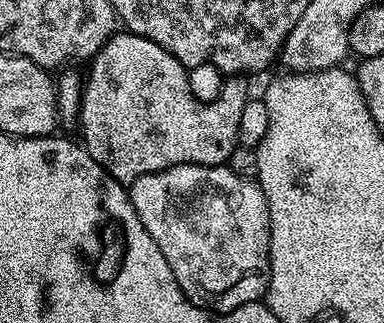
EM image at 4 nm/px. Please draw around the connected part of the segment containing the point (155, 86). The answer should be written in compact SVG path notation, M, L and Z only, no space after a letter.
M123 30L121 33L115 33L110 36L110 40L104 44L100 50L95 53L94 58L89 60L88 67L90 72L85 72L84 82L82 84L82 104L80 105L80 113L78 114L77 126L82 127L82 136L80 142L86 148L86 152L90 154L99 165L109 173L113 179L118 180L123 185L135 183L140 177L144 177L148 173L156 173L163 171L169 167L175 167L181 163L195 163L196 165L204 165L205 167L220 167L229 160L230 154L235 147L239 146L238 130L240 129L240 116L248 110L246 103L250 99L250 87L247 81L241 75L229 76L223 82L220 97L216 97L216 101L200 101L196 97L192 97L192 89L188 89L188 77L186 76L187 68L173 56L173 53L166 48L161 48L155 41L149 40L148 37L134 35L129 30Z

